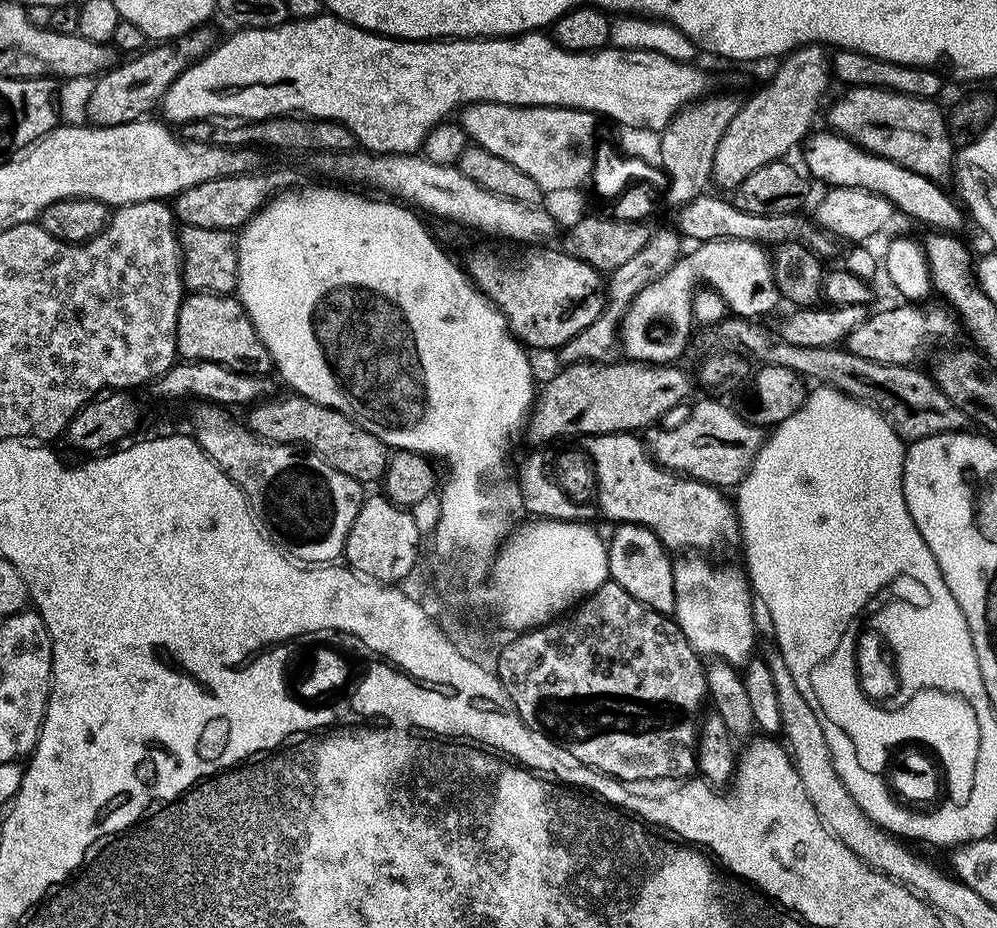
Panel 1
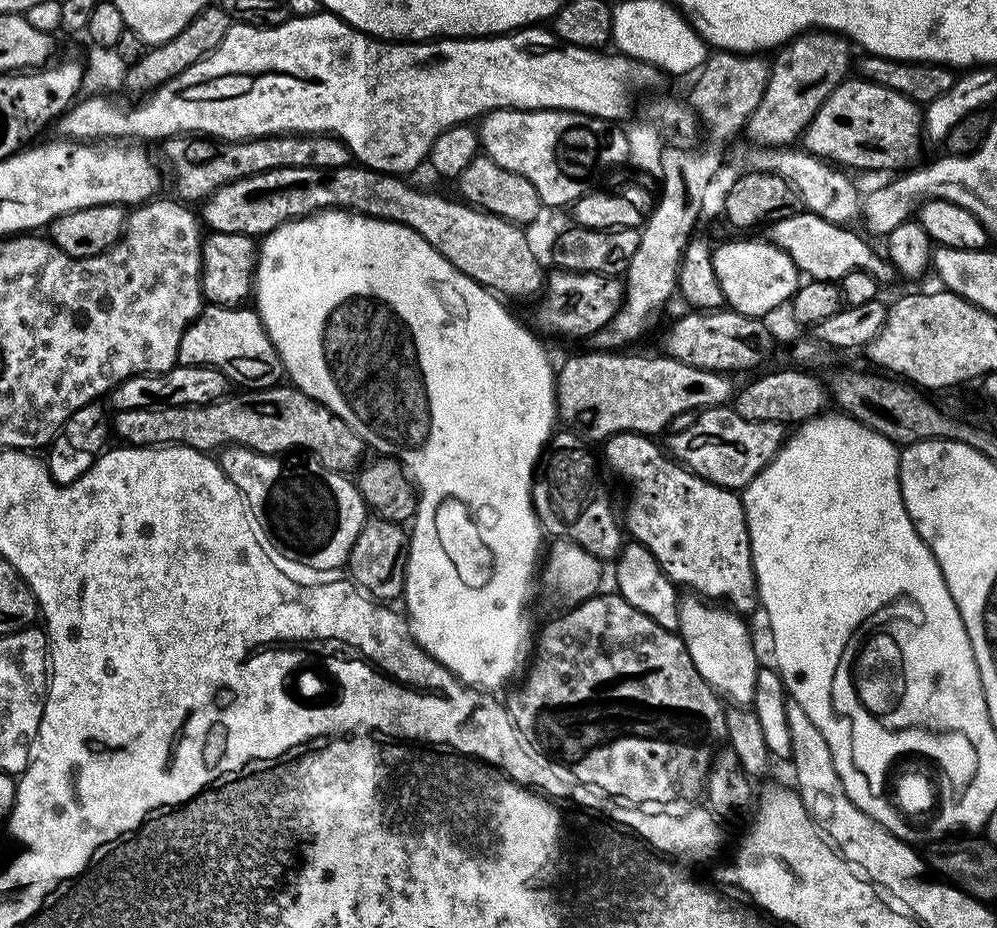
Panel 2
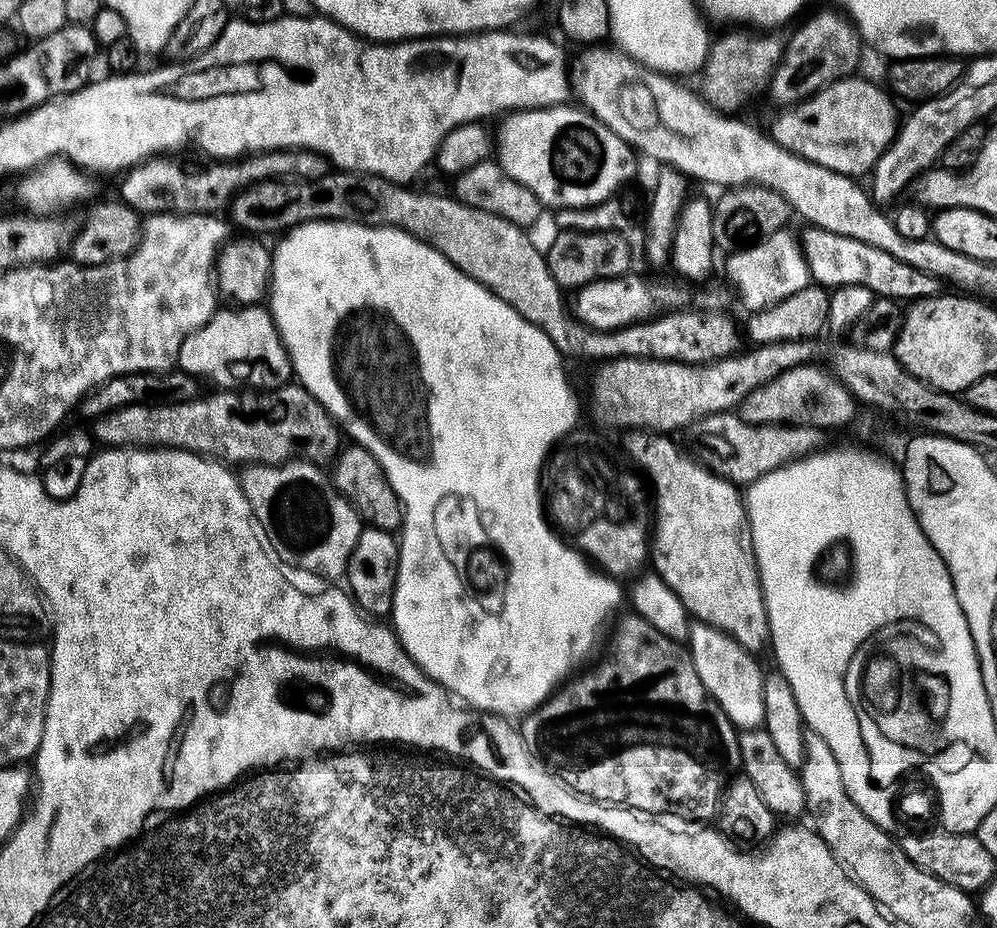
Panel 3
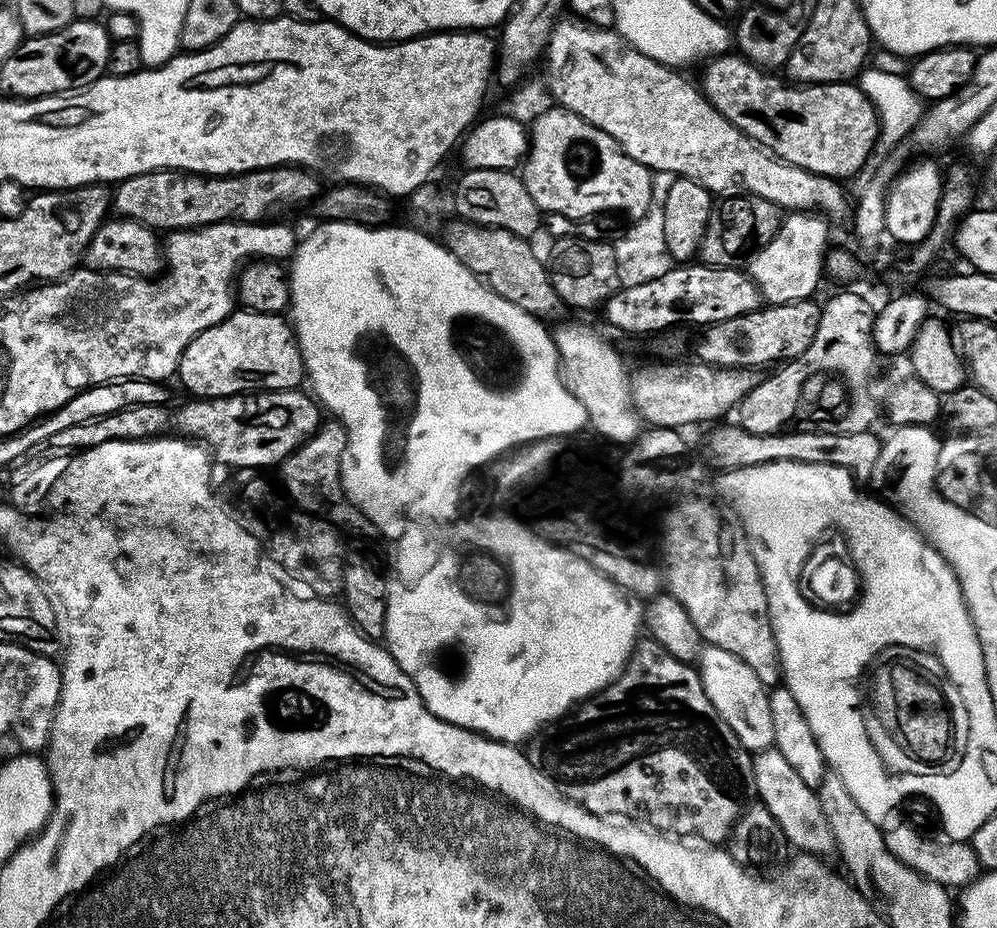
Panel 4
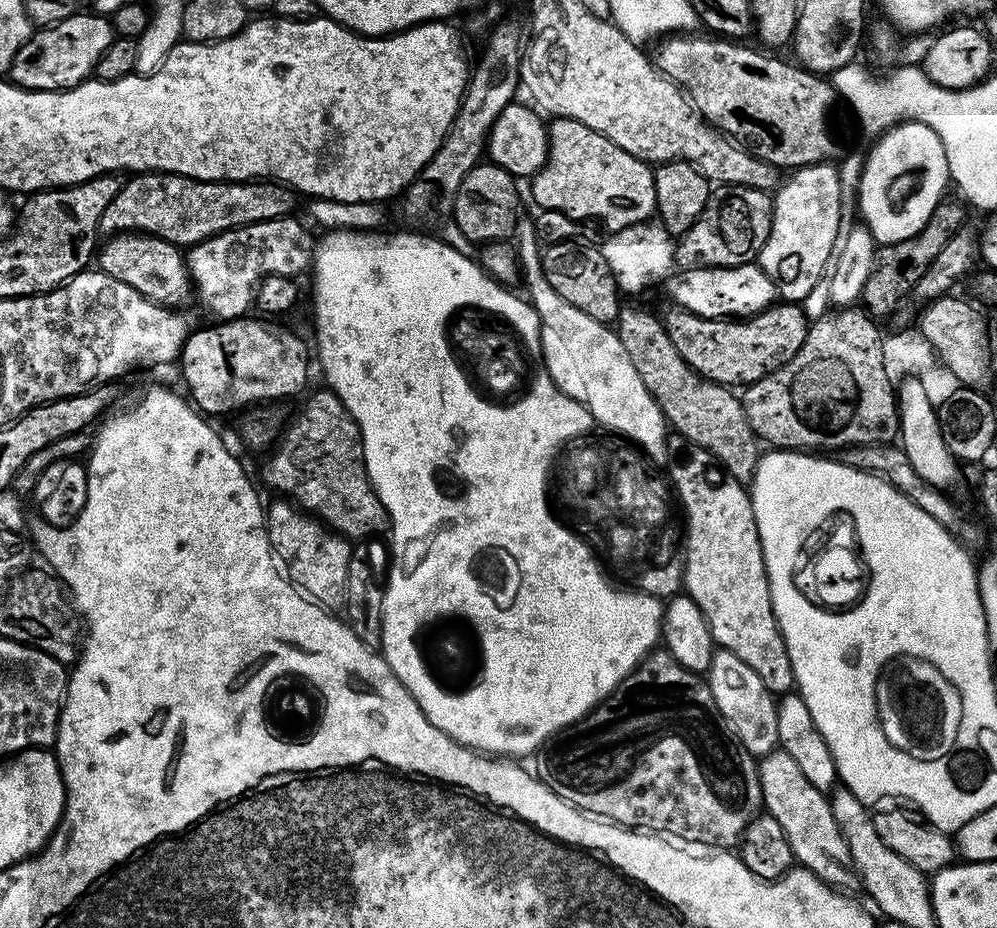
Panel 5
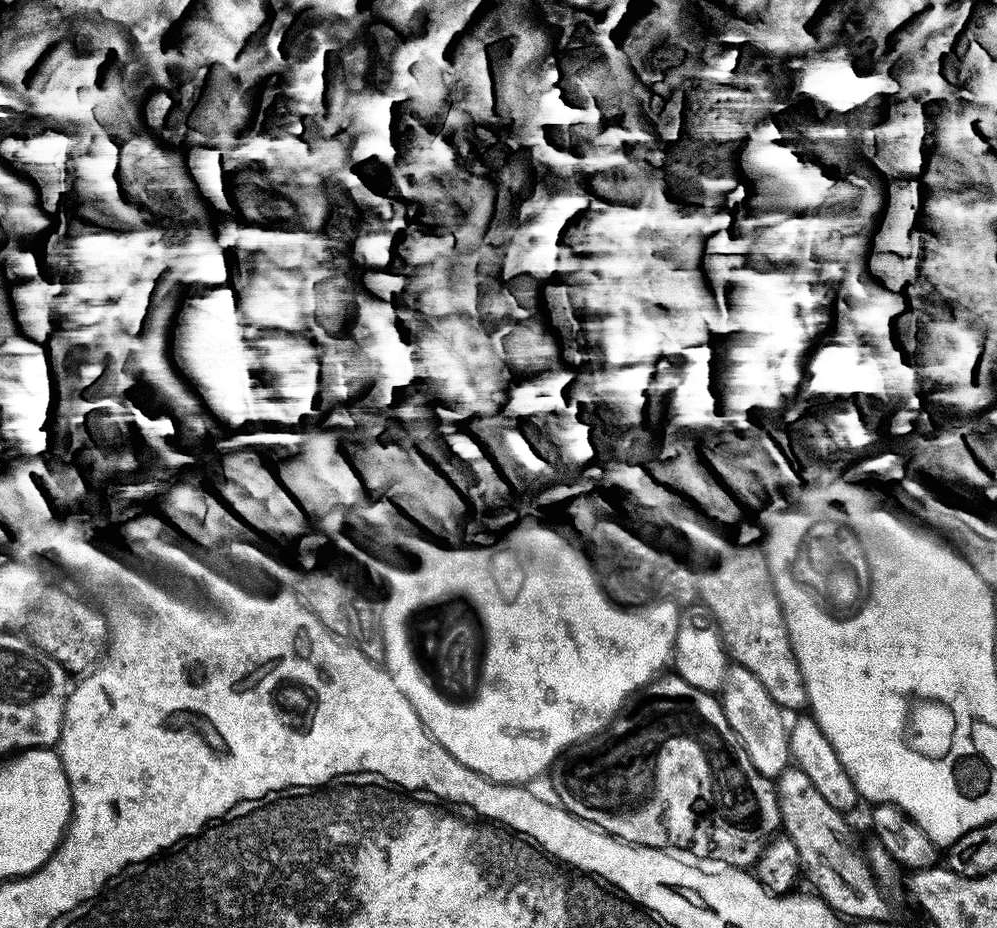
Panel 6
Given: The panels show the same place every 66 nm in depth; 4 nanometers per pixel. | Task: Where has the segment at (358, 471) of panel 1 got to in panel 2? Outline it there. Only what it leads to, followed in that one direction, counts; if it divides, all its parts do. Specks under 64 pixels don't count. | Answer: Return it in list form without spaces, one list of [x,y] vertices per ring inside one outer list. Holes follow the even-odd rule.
[[[284,387],[244,390],[241,396],[227,394],[212,404],[117,411],[111,417],[110,428],[115,435],[117,432],[124,439],[121,441],[138,448],[183,444],[185,448],[196,448],[205,454],[215,453],[225,445],[269,454],[303,450],[322,462],[326,470],[351,473],[351,468],[355,469],[365,459],[363,438],[354,434],[354,430],[350,430],[350,426],[346,426],[346,422],[342,422],[342,418],[338,418],[338,414],[334,414],[322,402],[310,398],[298,387]]]

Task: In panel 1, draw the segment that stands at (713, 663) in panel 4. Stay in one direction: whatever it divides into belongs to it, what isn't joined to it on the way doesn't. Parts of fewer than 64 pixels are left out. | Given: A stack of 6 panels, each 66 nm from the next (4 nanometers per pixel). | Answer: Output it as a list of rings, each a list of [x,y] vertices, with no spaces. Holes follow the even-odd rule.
[[[688,554],[675,561],[672,573],[676,625],[701,657],[715,658],[729,666],[744,666],[756,644],[756,620],[752,617],[754,592],[749,577],[741,569],[740,573],[736,568],[715,568],[708,560],[711,559],[700,554]]]

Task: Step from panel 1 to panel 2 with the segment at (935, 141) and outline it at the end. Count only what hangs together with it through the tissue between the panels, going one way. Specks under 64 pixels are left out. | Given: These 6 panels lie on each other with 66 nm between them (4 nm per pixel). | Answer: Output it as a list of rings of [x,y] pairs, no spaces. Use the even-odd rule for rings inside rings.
[[[845,78],[832,91],[830,98],[822,102],[818,114],[808,124],[802,135],[803,151],[811,152],[822,160],[835,162],[845,169],[852,168],[896,168],[912,160],[920,152],[922,141],[922,108],[910,98],[898,94],[898,90],[886,90],[873,80]]]

